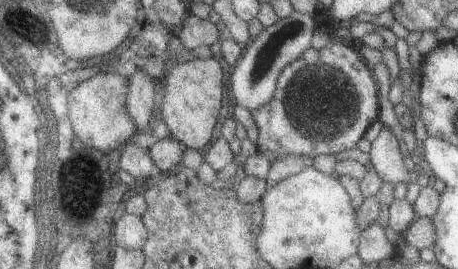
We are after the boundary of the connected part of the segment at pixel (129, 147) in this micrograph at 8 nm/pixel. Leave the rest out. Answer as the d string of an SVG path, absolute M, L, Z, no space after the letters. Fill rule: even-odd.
M123 143L118 168L129 173L134 179L147 179L155 177L158 170L151 161L148 150L141 149L138 145Z

